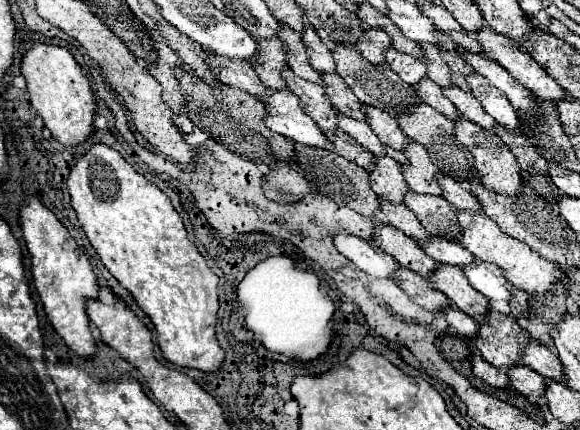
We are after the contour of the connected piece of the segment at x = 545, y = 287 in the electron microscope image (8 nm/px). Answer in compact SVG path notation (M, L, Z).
M456 210L456 216L458 216L458 224L460 224L460 232L458 232L456 240L468 252L472 252L474 258L496 264L504 272L504 278L510 284L526 290L530 296L536 296L536 298L542 300L554 288L556 280L560 276L564 276L564 272L560 272L552 262L540 258L530 246L526 246L524 242L514 240L510 236L504 236L504 232L500 232L500 228L496 226L496 222L492 222L484 212Z

